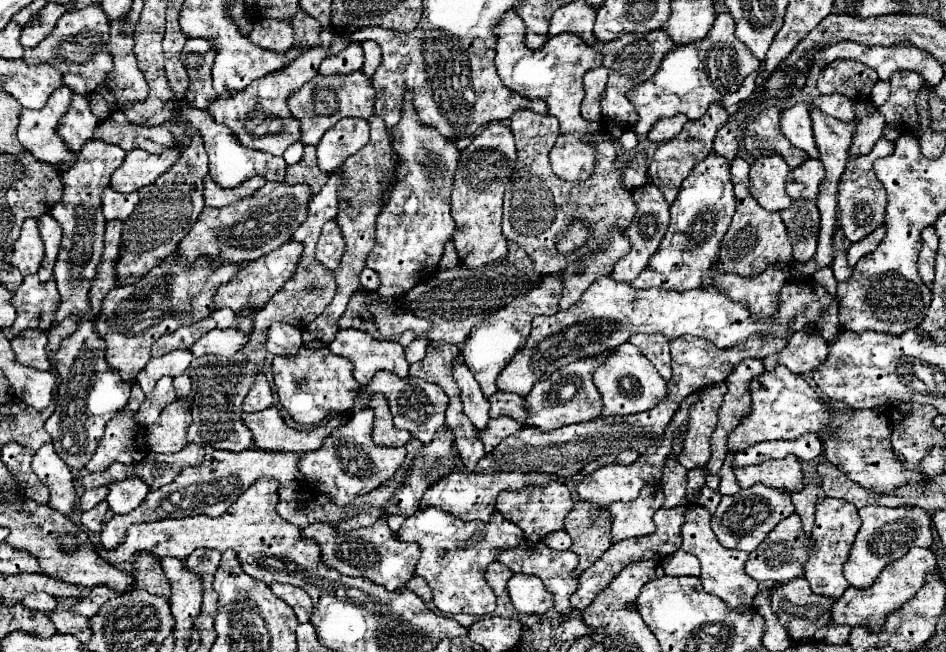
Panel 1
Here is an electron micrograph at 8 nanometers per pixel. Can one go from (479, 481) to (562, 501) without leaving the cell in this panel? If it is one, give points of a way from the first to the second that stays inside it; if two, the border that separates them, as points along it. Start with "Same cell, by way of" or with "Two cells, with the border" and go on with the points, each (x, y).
Two cells, with the border (497, 511), (496, 502), (498, 496), (500, 495), (500, 492), (523, 490), (526, 486), (545, 487), (545, 485), (548, 485), (553, 481), (559, 481)

